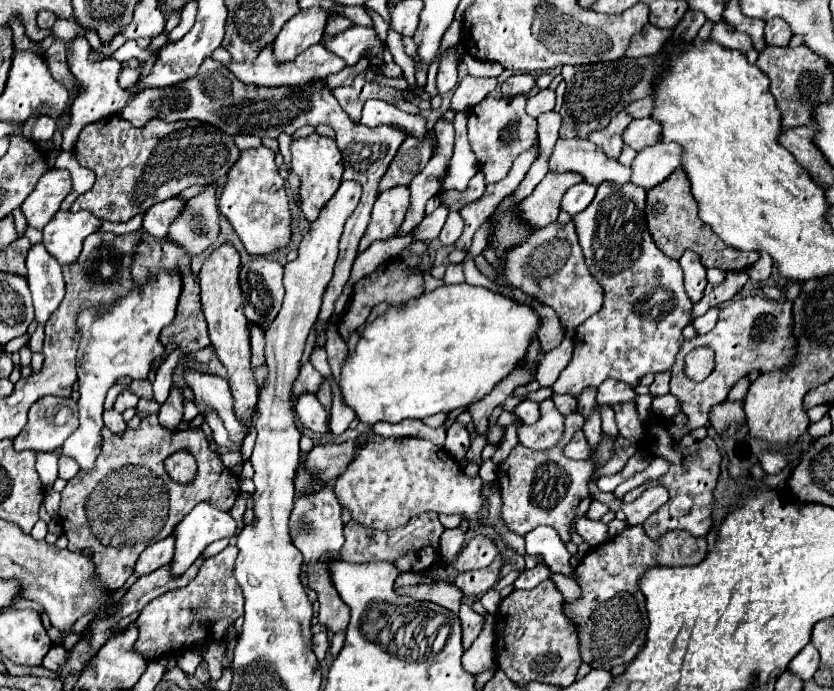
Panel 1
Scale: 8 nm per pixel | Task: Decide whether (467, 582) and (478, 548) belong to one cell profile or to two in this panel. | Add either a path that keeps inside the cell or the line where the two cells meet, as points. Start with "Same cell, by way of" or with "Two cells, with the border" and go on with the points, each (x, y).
Two cells, with the border (460, 573), (486, 568), (499, 555)

